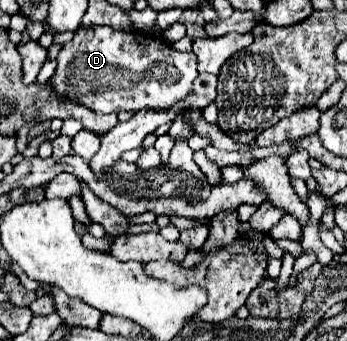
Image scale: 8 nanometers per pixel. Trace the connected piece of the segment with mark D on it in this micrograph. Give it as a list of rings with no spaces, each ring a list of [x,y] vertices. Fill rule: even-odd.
[[[108,25],[80,27],[58,57],[54,75],[48,81],[50,91],[74,105],[84,105],[94,113],[120,113],[156,109],[166,111],[178,105],[192,91],[198,75],[194,53],[180,53],[154,35],[140,31],[114,31]]]

